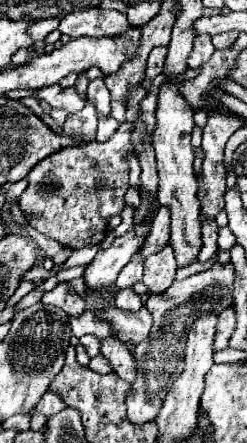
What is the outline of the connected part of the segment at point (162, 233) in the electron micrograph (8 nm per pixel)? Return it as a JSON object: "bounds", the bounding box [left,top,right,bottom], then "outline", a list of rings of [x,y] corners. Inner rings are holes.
{"bounds":[143,206,171,258],"outline":[[[161,206],[157,210],[157,216],[151,222],[151,232],[149,232],[149,236],[145,240],[145,246],[143,246],[143,256],[145,258],[153,252],[159,252],[163,248],[163,244],[169,240],[169,224],[171,224],[169,214],[171,214],[169,206]]]}

